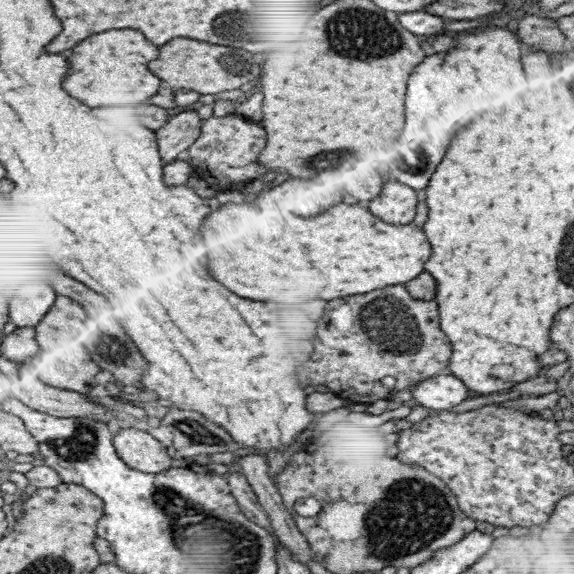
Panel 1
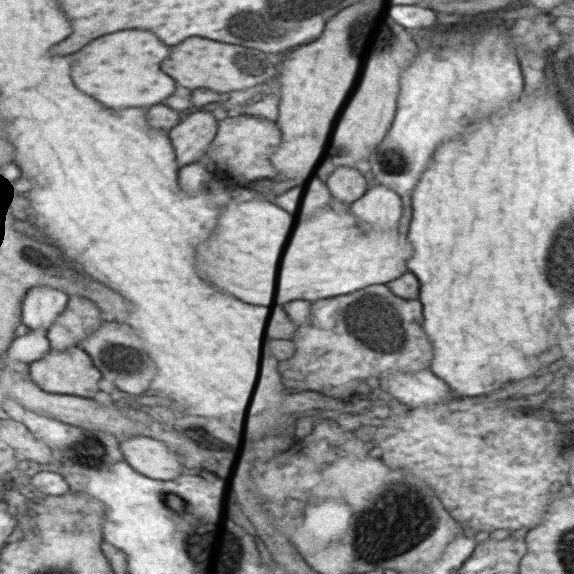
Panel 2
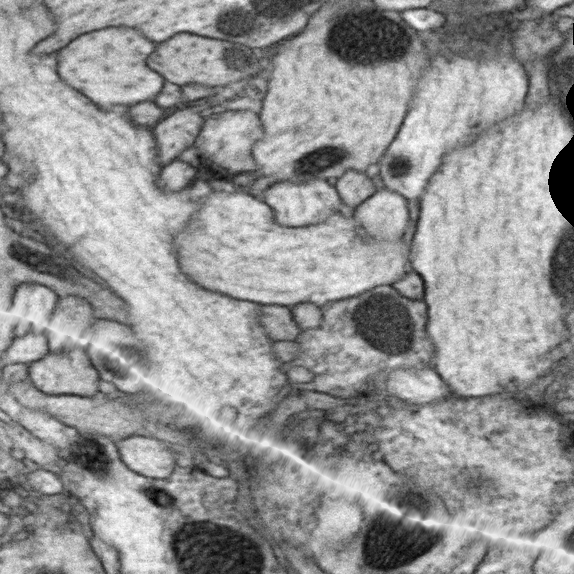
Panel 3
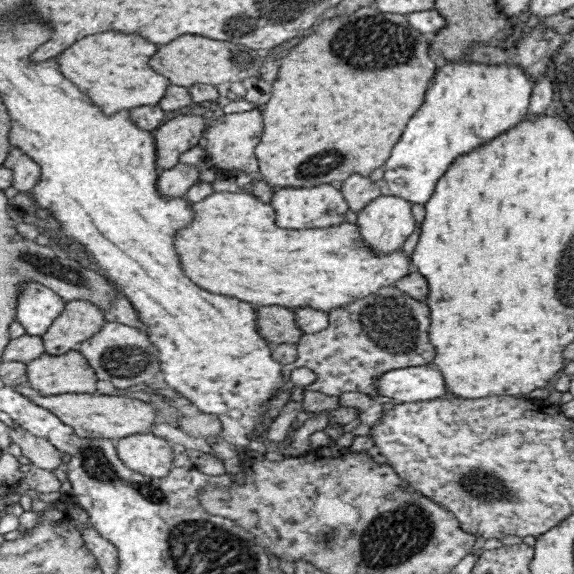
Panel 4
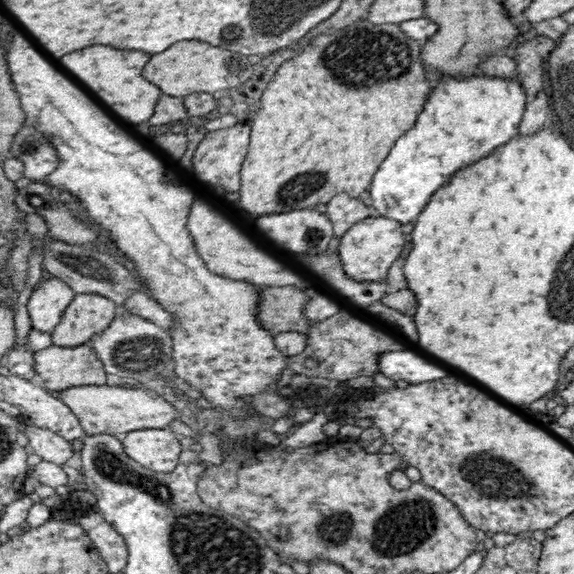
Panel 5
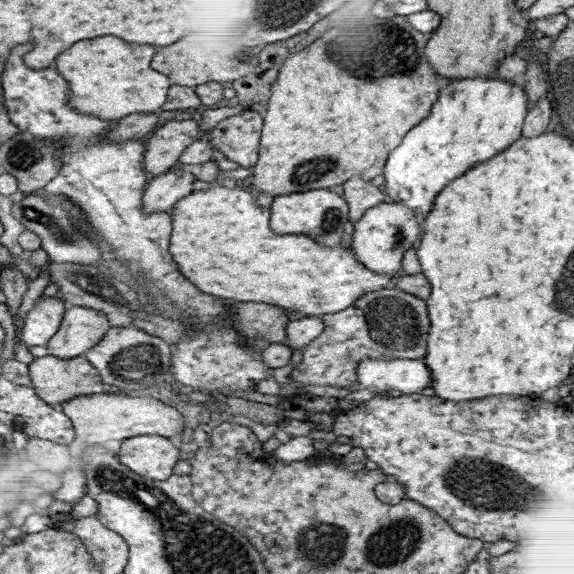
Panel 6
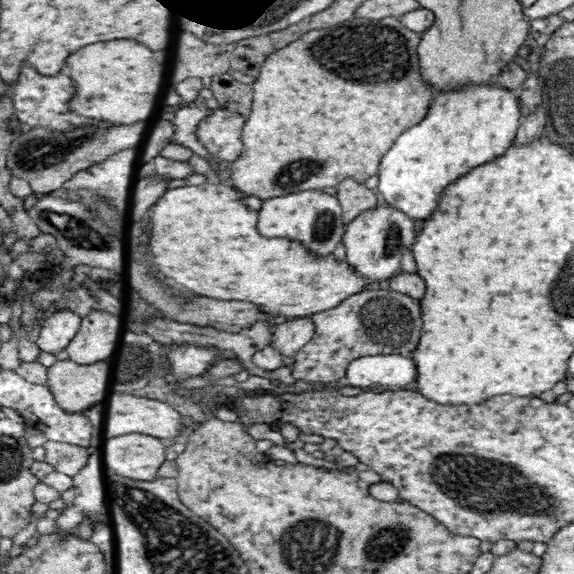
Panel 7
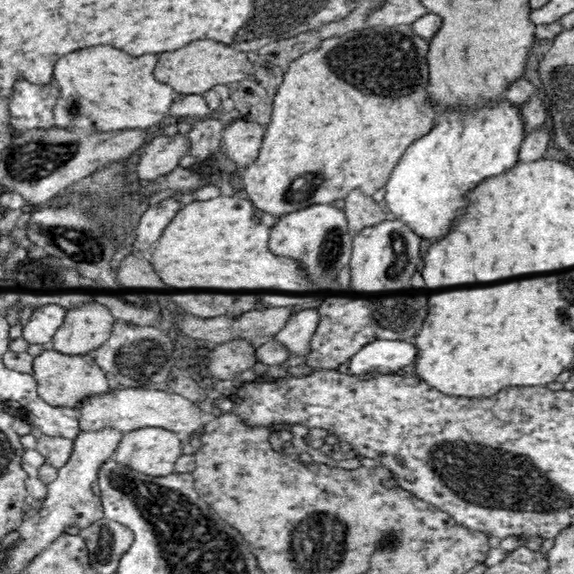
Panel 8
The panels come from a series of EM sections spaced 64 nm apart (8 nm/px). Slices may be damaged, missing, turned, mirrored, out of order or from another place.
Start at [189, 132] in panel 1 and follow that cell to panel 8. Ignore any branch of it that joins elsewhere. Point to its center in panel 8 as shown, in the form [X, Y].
[164, 153]

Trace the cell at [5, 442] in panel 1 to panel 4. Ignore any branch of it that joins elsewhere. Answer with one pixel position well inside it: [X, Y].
[43, 454]

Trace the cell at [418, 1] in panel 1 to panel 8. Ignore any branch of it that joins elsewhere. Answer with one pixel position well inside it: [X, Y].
[402, 7]

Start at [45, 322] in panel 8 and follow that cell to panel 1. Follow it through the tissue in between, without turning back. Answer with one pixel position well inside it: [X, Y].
[34, 299]

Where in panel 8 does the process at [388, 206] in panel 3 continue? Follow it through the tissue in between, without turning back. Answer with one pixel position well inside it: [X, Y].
[384, 258]

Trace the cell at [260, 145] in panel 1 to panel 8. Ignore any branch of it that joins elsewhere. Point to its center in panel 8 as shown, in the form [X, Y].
[242, 140]

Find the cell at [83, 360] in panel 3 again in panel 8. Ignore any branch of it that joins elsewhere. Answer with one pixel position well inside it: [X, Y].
[63, 382]

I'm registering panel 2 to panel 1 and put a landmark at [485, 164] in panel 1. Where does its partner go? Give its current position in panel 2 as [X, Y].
[470, 164]

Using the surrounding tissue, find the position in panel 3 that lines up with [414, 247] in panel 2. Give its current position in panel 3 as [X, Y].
[420, 248]

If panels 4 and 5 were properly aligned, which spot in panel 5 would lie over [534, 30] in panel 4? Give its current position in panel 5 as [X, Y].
[531, 34]

